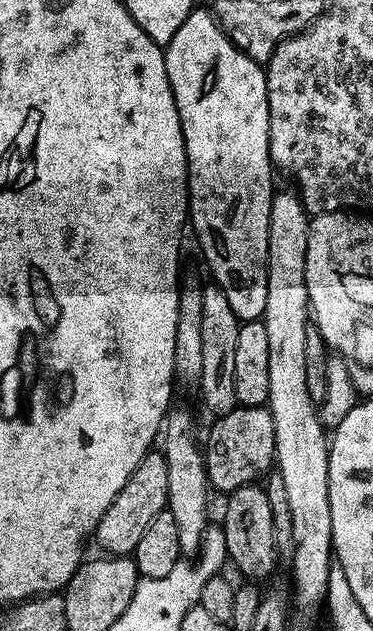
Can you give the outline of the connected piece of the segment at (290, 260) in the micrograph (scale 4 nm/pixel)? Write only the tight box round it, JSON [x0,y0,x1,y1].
[263,189,335,611]

